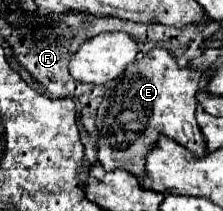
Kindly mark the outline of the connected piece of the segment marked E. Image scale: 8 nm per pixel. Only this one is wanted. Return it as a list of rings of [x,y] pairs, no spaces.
[[[152,49],[138,61],[126,67],[122,79],[116,79],[104,93],[98,107],[98,161],[106,171],[122,169],[136,177],[146,175],[146,155],[156,141],[166,135],[192,151],[196,157],[206,153],[206,141],[196,123],[196,93],[200,89],[202,71],[178,67],[166,49]]]

